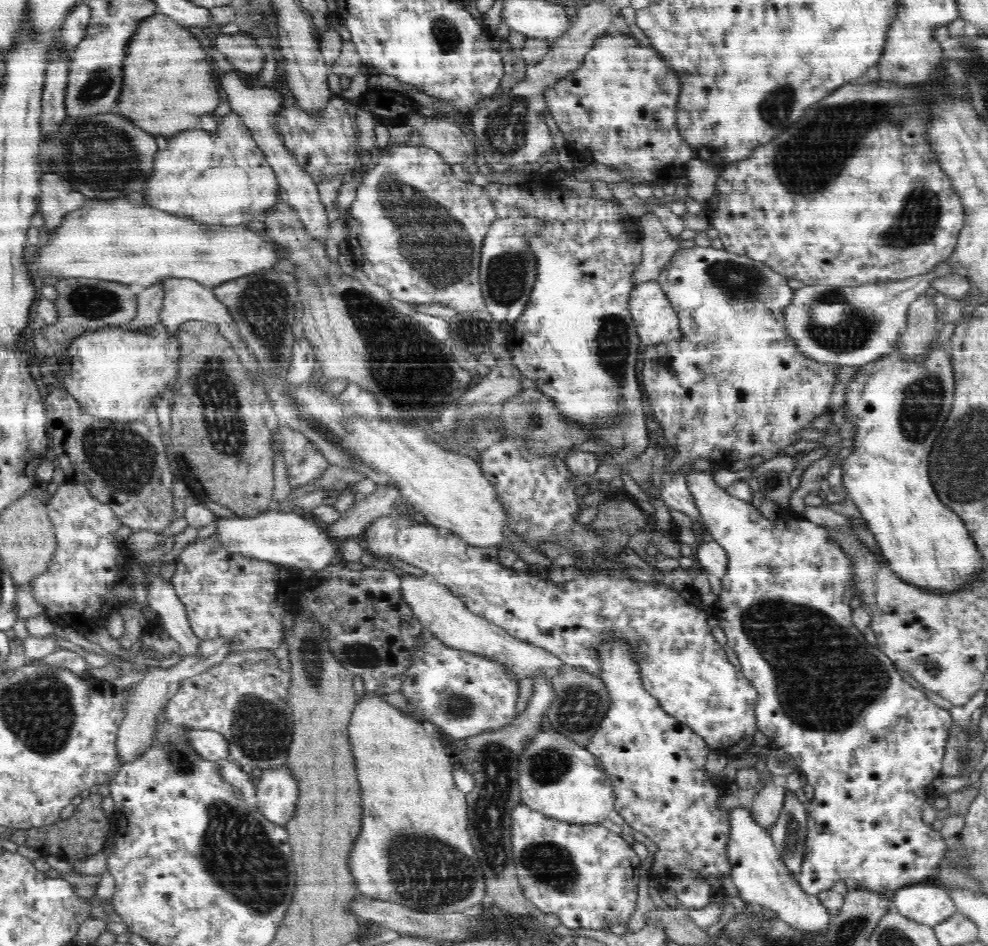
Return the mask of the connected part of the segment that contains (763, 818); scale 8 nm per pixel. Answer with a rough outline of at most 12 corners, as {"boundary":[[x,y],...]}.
{"boundary":[[770,782],[753,798],[751,813],[773,826],[784,806],[785,787]]}

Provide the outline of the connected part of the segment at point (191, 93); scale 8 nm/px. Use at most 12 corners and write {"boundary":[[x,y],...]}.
{"boundary":[[158,12],[128,40],[118,114],[198,126],[220,94],[208,54]]}

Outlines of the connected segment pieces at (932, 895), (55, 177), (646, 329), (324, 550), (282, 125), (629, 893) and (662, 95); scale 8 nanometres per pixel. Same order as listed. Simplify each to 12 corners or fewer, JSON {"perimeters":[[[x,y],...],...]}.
{"perimeters":[[[930,881],[890,895],[896,912],[935,927],[957,912]],[[54,171],[39,183],[43,232],[87,198]],[[656,279],[635,285],[628,310],[640,344],[680,338],[678,315]],[[300,509],[219,518],[225,550],[324,572],[339,541]],[[341,96],[308,115],[277,115],[296,163],[315,182],[346,178],[359,160]],[[520,804],[523,895],[562,930],[636,910],[640,866],[621,835]],[[602,34],[544,92],[572,157],[661,183],[696,158],[679,77]]]}

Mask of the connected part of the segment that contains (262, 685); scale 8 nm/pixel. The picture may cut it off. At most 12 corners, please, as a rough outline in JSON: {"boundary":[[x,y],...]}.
{"boundary":[[269,650],[187,678],[166,719],[231,760],[286,765],[290,673]]}

